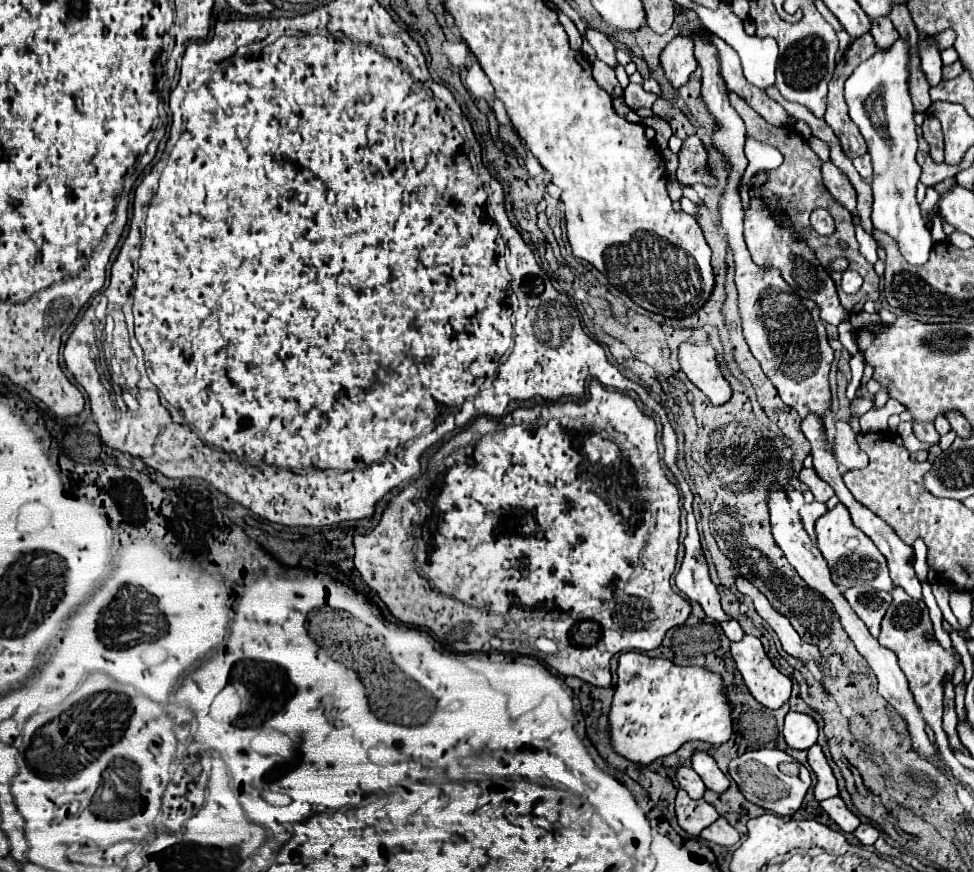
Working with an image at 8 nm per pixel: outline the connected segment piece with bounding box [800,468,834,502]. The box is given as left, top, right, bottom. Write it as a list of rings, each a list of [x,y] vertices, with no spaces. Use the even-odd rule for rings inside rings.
[[[804,468],[802,474],[800,474],[800,480],[812,490],[812,494],[814,494],[814,498],[816,498],[818,502],[828,502],[828,500],[834,496],[834,490],[830,488],[830,484],[826,484],[826,482],[816,474],[814,468]]]

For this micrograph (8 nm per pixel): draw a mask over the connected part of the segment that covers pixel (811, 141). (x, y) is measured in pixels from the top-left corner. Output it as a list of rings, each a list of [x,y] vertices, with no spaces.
[[[811,136],[807,141],[809,146],[812,148],[812,150],[814,150],[822,162],[831,160],[830,148],[825,142],[814,136]]]

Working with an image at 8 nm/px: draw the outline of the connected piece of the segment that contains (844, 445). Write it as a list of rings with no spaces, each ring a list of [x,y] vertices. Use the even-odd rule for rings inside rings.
[[[842,420],[836,422],[836,460],[850,470],[864,468],[868,464],[866,454],[858,448],[856,432],[850,428],[848,422]]]

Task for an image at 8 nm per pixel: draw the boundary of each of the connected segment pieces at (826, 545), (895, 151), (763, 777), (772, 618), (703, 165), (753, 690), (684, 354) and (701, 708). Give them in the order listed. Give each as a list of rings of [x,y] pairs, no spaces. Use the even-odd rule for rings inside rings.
[[[836,504],[832,510],[828,510],[824,516],[816,520],[816,536],[818,536],[818,550],[822,552],[824,560],[830,566],[832,580],[836,586],[862,586],[870,584],[878,590],[892,592],[894,582],[888,574],[888,564],[882,552],[876,550],[876,546],[870,542],[866,534],[862,534],[850,520],[850,514],[844,504]]]
[[[898,38],[888,50],[876,52],[850,74],[846,80],[846,102],[850,108],[850,118],[860,126],[874,162],[872,224],[874,228],[888,232],[898,242],[902,256],[910,264],[926,264],[932,250],[932,236],[916,202],[920,166],[914,158],[918,140],[914,130],[914,108],[908,94],[908,66],[910,44],[904,38]]]
[[[750,750],[736,760],[730,762],[730,778],[738,784],[740,792],[744,794],[746,800],[752,804],[758,804],[778,816],[792,816],[800,806],[802,800],[812,784],[810,772],[804,764],[796,762],[790,754],[782,750]]]
[[[742,576],[736,578],[736,586],[738,586],[738,590],[740,590],[744,596],[748,596],[748,598],[754,602],[754,608],[756,608],[758,614],[774,628],[774,632],[778,634],[778,638],[780,638],[780,642],[782,642],[782,648],[784,648],[790,656],[798,658],[798,660],[804,662],[804,664],[808,664],[808,662],[818,662],[818,660],[820,660],[820,650],[818,650],[818,646],[802,640],[802,638],[798,636],[798,632],[792,628],[792,624],[788,622],[788,618],[782,616],[778,610],[774,610],[772,604],[768,602],[768,598],[766,598],[758,588],[754,588],[754,586],[752,586],[746,578],[742,578]]]
[[[690,136],[684,140],[682,150],[678,152],[676,180],[682,186],[716,186],[716,176],[708,172],[708,150],[698,136]]]
[[[744,636],[742,642],[732,644],[732,656],[750,694],[762,706],[776,710],[788,702],[792,680],[774,668],[756,636]]]
[[[682,344],[678,350],[684,374],[698,386],[712,404],[724,404],[732,398],[732,386],[722,376],[716,350],[710,344]]]
[[[634,650],[620,654],[618,668],[620,668],[620,674],[618,674],[620,678],[616,684],[614,700],[610,704],[610,712],[608,712],[610,742],[616,754],[646,768],[654,760],[674,754],[684,742],[702,740],[702,742],[718,746],[718,744],[728,742],[728,738],[732,736],[734,706],[728,700],[728,694],[724,690],[724,678],[718,672],[712,672],[704,666],[688,666],[688,668],[682,668],[684,676],[680,678],[680,666],[676,666],[672,660],[650,658]]]

